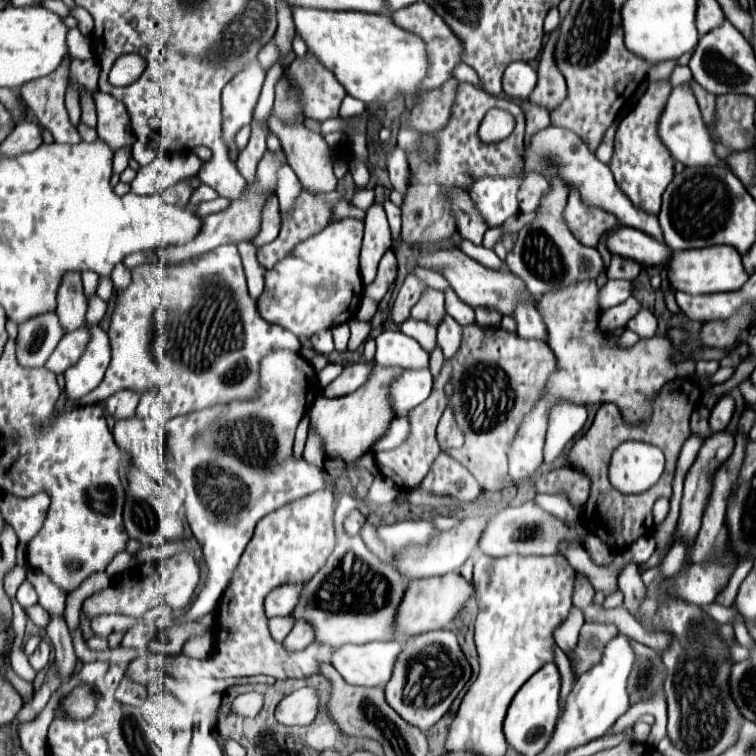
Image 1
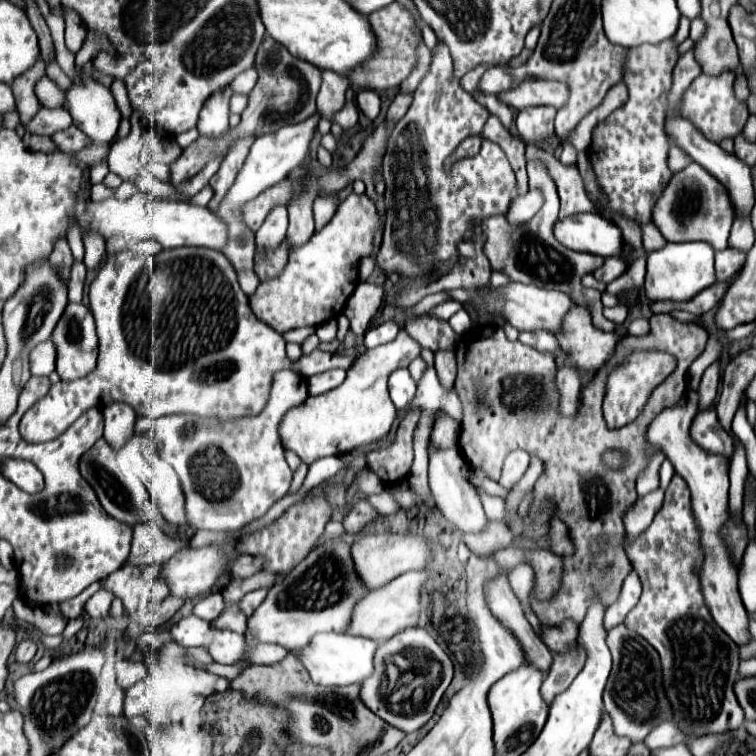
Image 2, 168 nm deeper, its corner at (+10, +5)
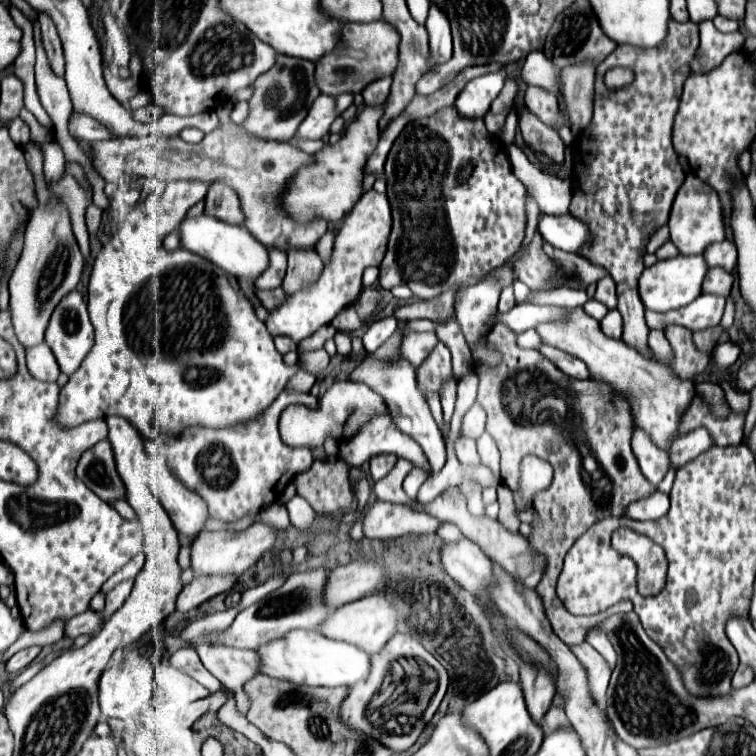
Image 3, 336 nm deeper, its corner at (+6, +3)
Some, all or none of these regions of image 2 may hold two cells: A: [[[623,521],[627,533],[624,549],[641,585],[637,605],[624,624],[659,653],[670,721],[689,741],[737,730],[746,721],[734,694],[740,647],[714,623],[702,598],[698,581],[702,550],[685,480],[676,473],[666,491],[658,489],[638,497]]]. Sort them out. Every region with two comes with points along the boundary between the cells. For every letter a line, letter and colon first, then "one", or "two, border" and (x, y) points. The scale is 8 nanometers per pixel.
A: two, border (664, 491), (661, 505), (654, 514), (652, 521), (633, 542), (626, 540)

